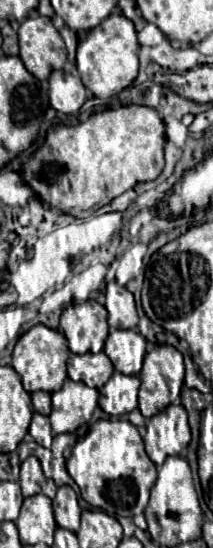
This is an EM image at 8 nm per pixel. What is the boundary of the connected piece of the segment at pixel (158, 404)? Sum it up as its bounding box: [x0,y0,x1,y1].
[138,345,184,417]

